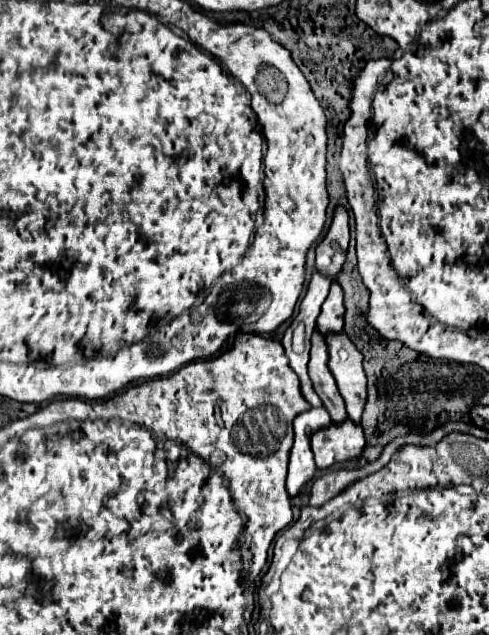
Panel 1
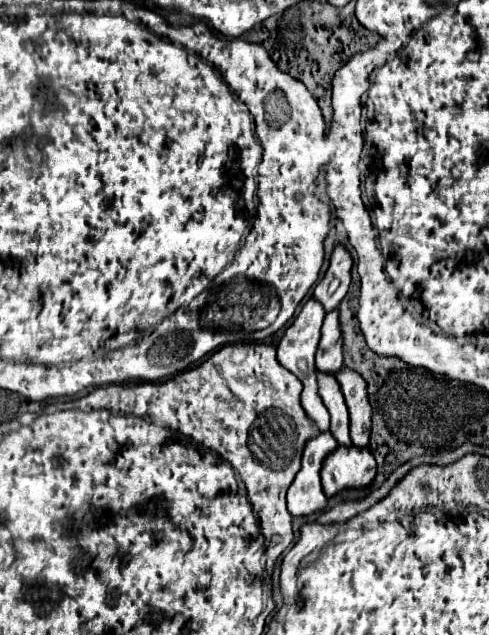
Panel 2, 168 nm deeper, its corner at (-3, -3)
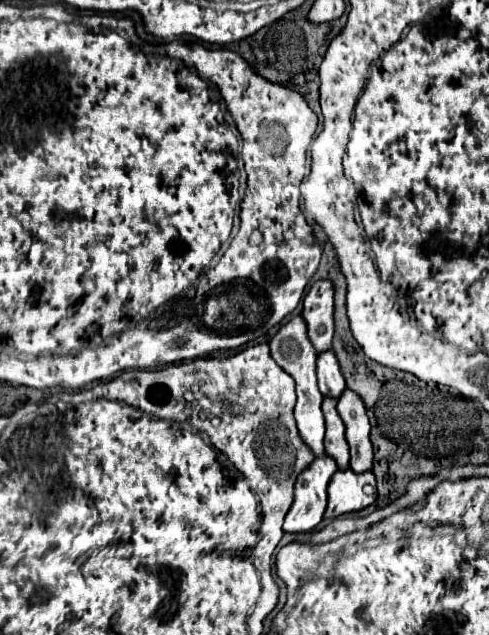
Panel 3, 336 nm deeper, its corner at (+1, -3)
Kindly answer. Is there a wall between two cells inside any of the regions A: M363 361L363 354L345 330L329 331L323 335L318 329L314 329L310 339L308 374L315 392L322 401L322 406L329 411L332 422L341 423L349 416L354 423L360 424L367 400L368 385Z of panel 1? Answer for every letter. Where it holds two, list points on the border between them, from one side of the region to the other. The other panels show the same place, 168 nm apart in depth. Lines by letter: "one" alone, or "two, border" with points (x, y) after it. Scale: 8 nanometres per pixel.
A: two, border (326, 335), (324, 338), (328, 348), (328, 369), (334, 377), (347, 415)

